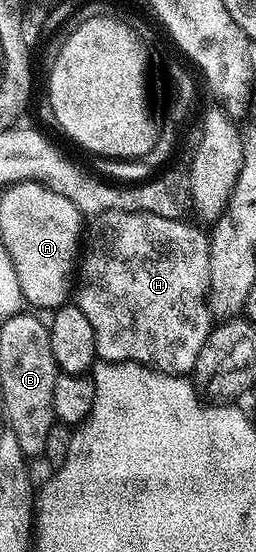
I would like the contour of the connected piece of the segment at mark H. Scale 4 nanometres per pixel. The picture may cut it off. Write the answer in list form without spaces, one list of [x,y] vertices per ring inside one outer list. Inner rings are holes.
[[[113,210],[103,212],[90,221],[85,232],[85,247],[81,252],[81,267],[77,272],[78,287],[74,289],[73,300],[79,305],[81,314],[89,318],[93,325],[93,338],[97,338],[96,357],[103,362],[125,362],[131,360],[134,364],[144,364],[156,372],[167,372],[171,376],[187,376],[194,373],[197,354],[201,354],[201,346],[205,346],[207,335],[213,327],[213,317],[207,308],[207,291],[209,290],[209,254],[211,241],[206,231],[187,224],[186,219],[174,220],[161,218],[148,212],[122,212]]]

